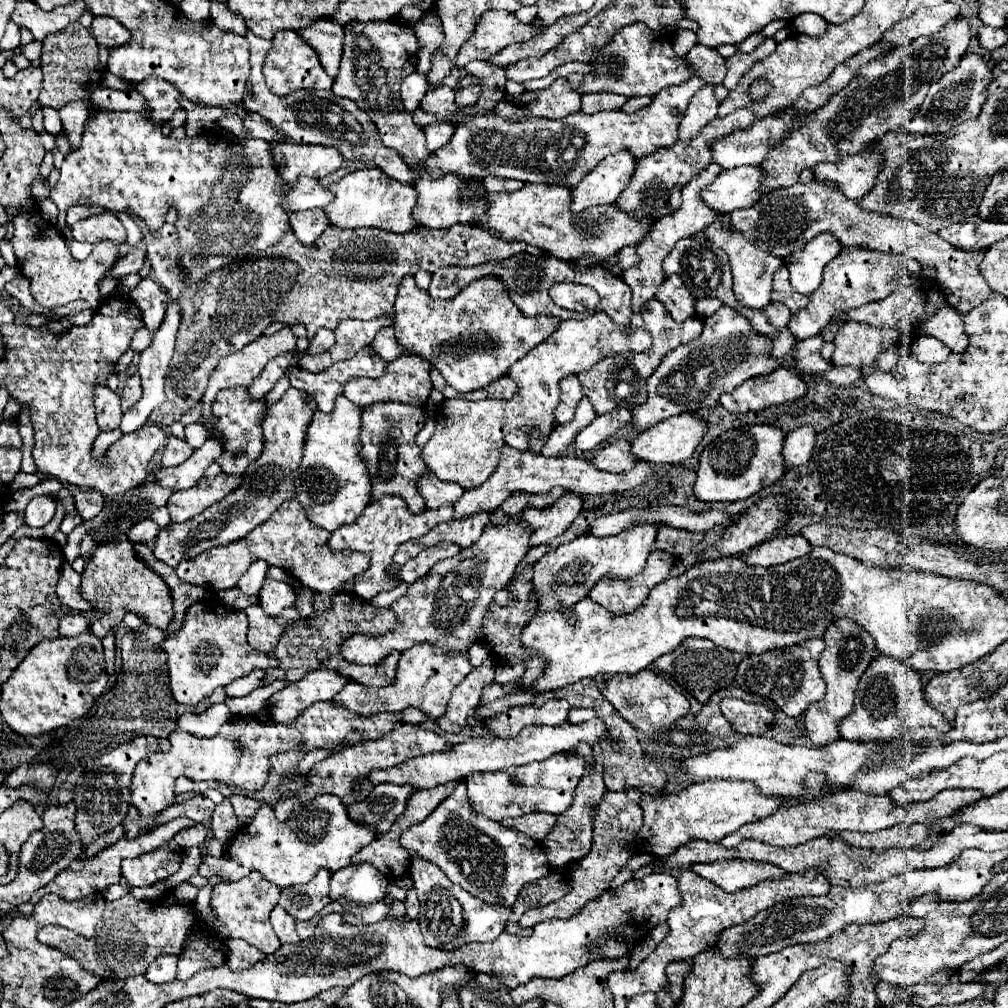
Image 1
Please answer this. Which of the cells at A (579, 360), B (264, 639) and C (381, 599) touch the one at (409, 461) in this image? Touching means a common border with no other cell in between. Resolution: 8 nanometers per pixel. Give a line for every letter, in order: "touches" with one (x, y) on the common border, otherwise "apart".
A: touches (424, 462)
B: apart
C: apart

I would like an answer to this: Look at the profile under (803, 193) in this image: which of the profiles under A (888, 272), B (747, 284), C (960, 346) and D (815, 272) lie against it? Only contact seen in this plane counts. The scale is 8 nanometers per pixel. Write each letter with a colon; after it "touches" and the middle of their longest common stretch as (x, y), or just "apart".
A: touches (886, 252)
B: touches (749, 241)
C: touches (956, 308)
D: touches (812, 239)

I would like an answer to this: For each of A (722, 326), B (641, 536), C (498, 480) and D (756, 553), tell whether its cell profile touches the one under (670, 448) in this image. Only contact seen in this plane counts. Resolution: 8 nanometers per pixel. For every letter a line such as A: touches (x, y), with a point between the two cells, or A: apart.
A: touches (667, 417)
B: apart
C: touches (649, 461)
D: apart

